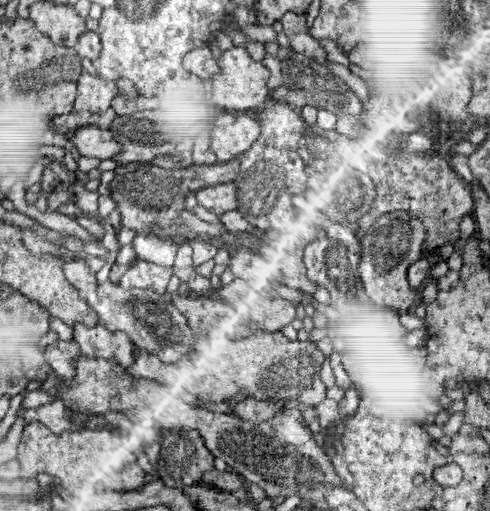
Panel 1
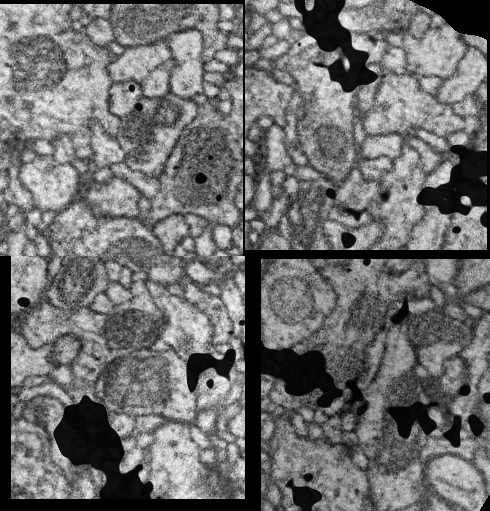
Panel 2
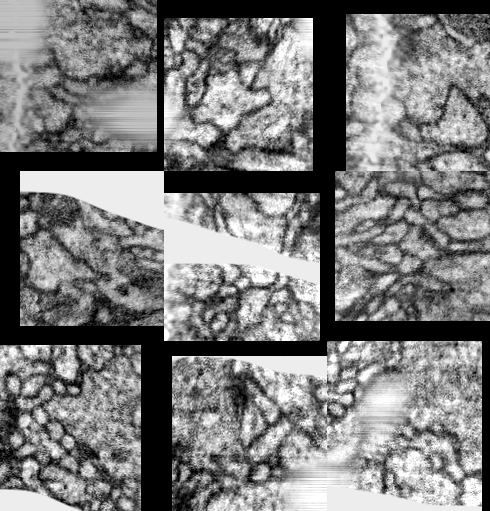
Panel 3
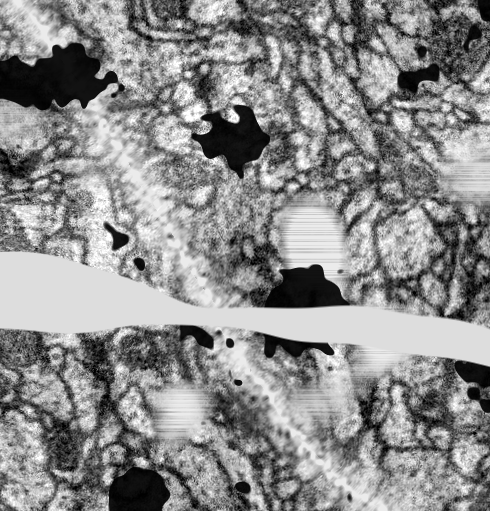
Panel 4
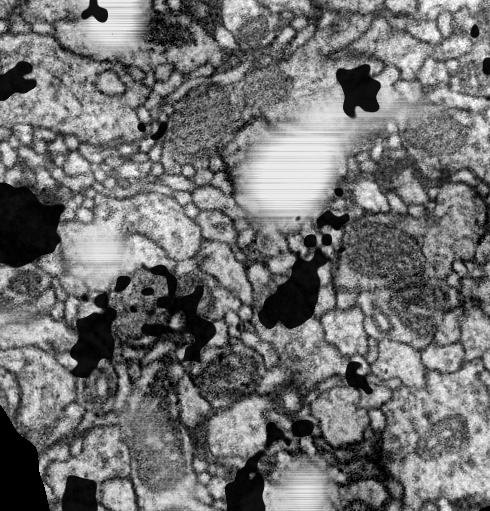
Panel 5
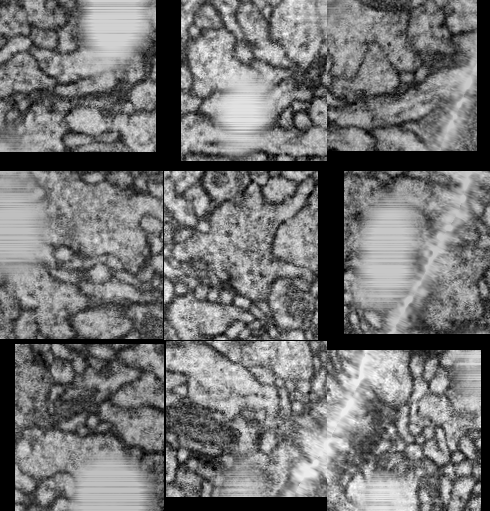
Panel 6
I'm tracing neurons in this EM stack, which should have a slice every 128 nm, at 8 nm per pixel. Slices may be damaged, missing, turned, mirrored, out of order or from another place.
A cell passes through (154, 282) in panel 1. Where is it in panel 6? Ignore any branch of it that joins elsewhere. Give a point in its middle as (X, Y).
(92, 220)

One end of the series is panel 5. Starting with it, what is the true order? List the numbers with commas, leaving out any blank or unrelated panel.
5, 2, 1, 4, 6, 3

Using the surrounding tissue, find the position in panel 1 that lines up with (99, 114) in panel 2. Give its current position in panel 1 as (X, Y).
(158, 76)

